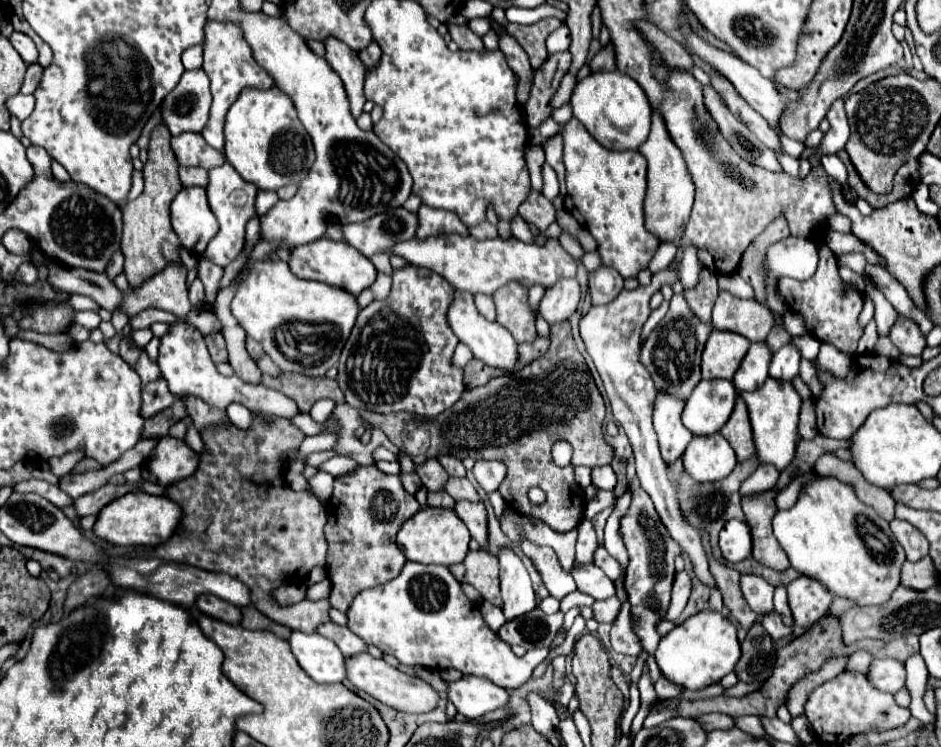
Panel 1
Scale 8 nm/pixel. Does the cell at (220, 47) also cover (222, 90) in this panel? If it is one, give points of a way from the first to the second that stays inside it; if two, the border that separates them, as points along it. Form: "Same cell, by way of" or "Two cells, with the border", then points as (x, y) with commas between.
Same cell, by way of (234, 82)

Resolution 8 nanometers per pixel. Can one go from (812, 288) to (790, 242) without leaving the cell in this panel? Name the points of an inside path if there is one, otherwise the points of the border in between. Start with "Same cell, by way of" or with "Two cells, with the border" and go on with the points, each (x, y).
Two cells, with the border (786, 310), (786, 305), (778, 290), (778, 280), (781, 277), (798, 279), (799, 281), (811, 279), (818, 269), (817, 243)

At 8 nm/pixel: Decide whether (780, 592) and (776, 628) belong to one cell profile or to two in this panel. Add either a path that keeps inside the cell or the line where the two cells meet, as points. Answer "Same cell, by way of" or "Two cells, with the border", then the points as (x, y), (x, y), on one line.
Two cells, with the border (774, 612), (777, 612), (781, 616), (781, 619), (783, 620), (783, 623), (785, 623), (785, 625), (794, 626)

